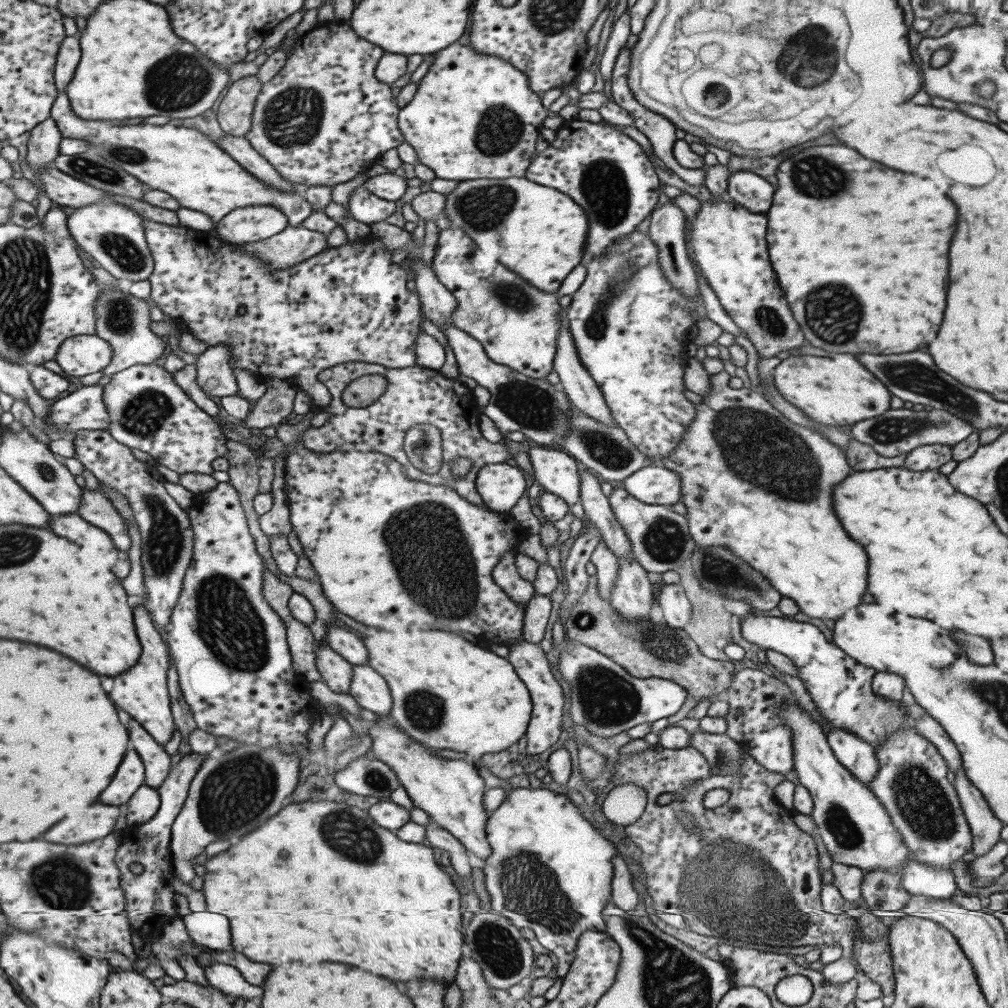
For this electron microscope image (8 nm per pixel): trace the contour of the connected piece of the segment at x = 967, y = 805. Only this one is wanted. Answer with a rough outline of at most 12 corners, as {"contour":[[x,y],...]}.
{"contour":[[961,765],[953,789],[971,833],[974,857],[987,855],[1003,824]]}

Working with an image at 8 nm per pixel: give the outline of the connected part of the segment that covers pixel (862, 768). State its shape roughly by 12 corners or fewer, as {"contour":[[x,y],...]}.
{"contour":[[841,728],[826,741],[837,762],[866,786],[877,776],[871,744]]}

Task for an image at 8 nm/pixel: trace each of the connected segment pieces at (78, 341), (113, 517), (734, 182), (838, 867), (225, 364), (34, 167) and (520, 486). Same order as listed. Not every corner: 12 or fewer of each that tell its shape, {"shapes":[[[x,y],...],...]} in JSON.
{"shapes":[[[77,335],[61,342],[54,362],[71,377],[109,365],[102,338]],[[83,486],[79,517],[127,553],[126,524],[100,489]],[[729,172],[731,200],[761,214],[774,186],[753,172]],[[832,863],[832,886],[846,907],[861,901],[862,872]],[[229,348],[197,356],[195,380],[207,397],[238,395]],[[49,116],[35,125],[25,162],[33,174],[59,155],[63,136]],[[507,463],[481,466],[475,491],[489,511],[508,513],[529,479]]]}

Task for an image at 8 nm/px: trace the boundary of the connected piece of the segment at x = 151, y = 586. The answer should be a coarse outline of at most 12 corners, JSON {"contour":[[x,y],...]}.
{"contour":[[103,430],[72,434],[73,457],[127,500],[155,628],[193,552],[187,512],[152,462]]}

